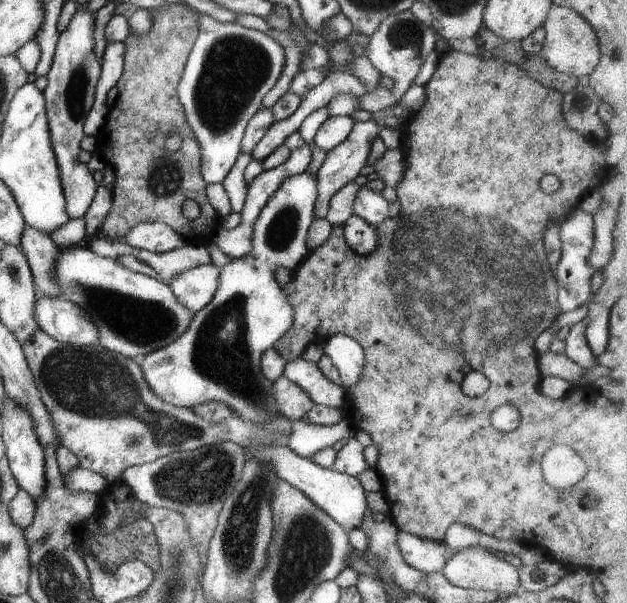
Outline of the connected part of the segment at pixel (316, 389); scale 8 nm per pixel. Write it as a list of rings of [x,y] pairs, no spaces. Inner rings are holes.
[[[296,357],[294,361],[285,363],[283,374],[288,381],[296,383],[302,391],[306,391],[306,395],[314,404],[339,409],[346,404],[343,387],[324,377],[322,371],[312,361]]]

